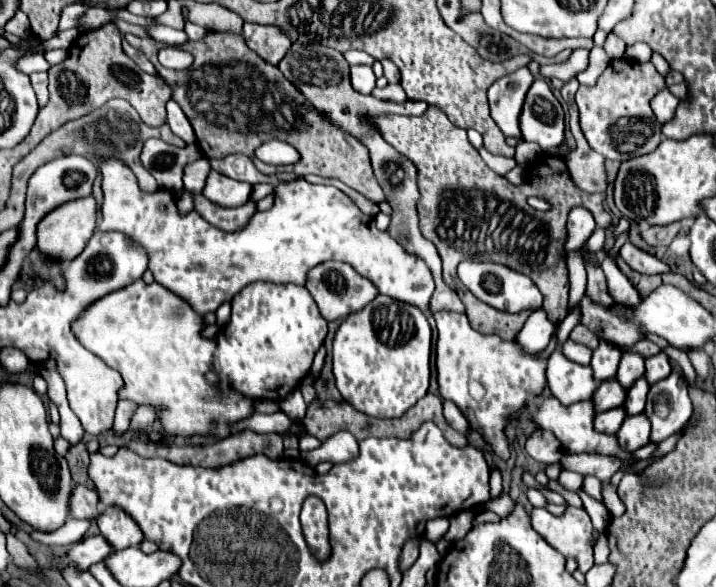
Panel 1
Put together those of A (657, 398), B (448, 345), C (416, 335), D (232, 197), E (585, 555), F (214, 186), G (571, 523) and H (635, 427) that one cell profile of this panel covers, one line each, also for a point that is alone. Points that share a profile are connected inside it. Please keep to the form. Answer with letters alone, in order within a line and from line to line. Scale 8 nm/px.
A
B
C
D F
E G
H

